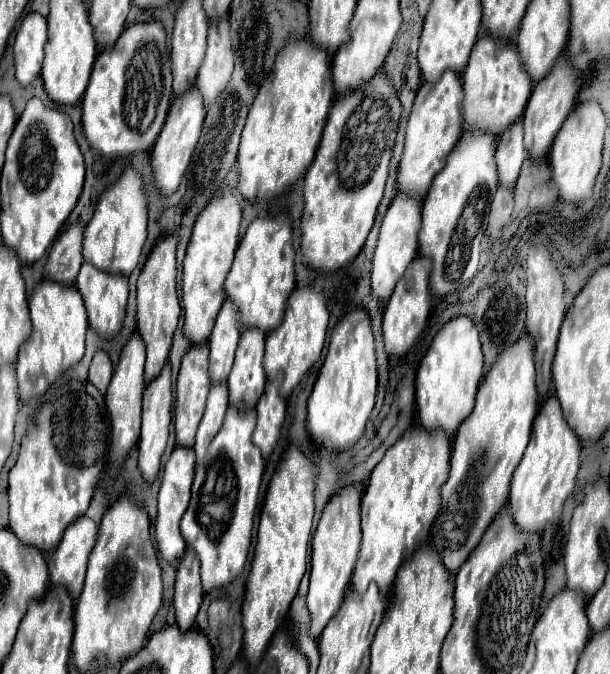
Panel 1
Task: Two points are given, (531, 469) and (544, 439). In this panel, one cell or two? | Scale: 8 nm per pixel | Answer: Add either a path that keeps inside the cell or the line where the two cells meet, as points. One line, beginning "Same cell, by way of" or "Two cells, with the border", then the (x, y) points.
Same cell, by way of (534, 455)

